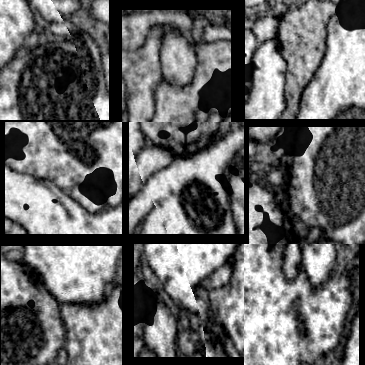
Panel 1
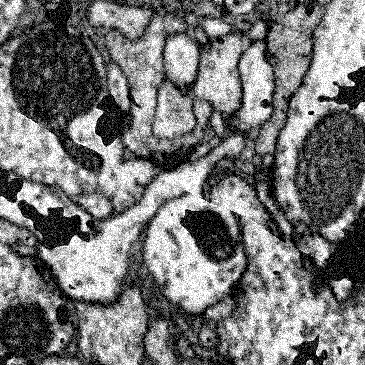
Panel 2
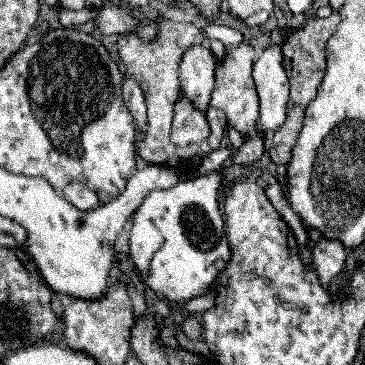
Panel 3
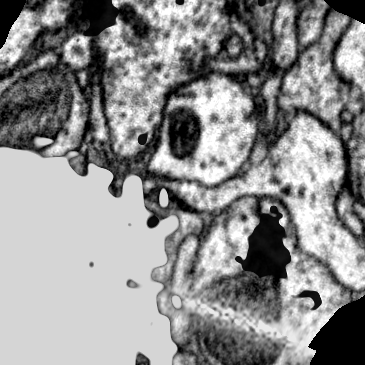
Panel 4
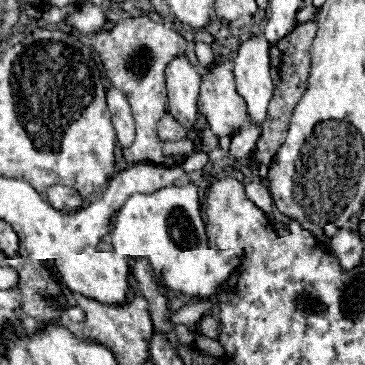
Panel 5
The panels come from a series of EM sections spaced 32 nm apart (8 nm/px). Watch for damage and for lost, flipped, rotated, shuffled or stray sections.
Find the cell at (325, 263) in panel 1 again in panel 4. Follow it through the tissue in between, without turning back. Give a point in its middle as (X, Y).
(76, 51)

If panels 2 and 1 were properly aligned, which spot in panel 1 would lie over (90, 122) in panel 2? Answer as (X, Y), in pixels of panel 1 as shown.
(113, 133)

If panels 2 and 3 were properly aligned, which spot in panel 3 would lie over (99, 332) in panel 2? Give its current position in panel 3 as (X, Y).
(84, 323)

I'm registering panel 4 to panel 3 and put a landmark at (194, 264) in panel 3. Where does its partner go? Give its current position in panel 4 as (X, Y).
(203, 102)

